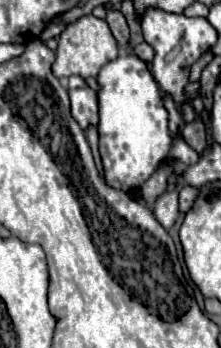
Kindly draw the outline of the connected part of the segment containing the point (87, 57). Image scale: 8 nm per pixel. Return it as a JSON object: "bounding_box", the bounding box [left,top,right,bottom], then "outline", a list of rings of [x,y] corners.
{"bounding_box":[52,16,118,78],"outline":[[[82,16],[80,20],[72,22],[58,38],[58,50],[56,50],[56,62],[52,66],[52,72],[56,78],[62,76],[72,76],[78,74],[82,78],[90,78],[90,76],[98,76],[100,68],[108,62],[112,62],[118,56],[118,46],[116,40],[108,28],[108,24],[104,20],[90,16]]]}

